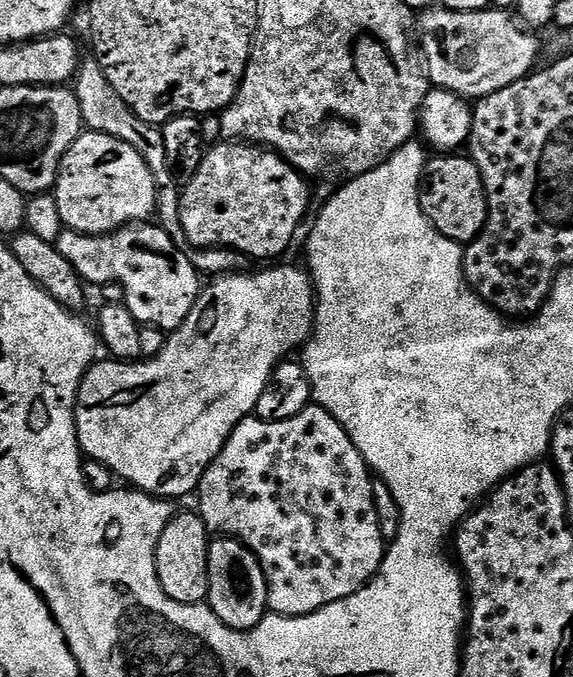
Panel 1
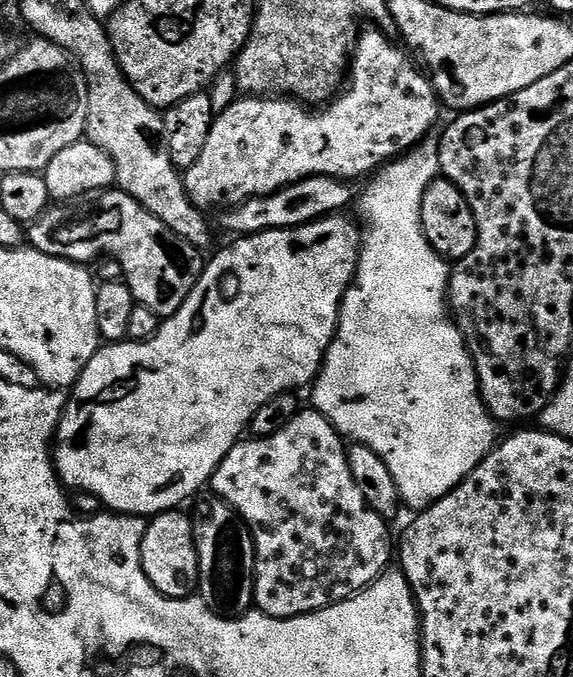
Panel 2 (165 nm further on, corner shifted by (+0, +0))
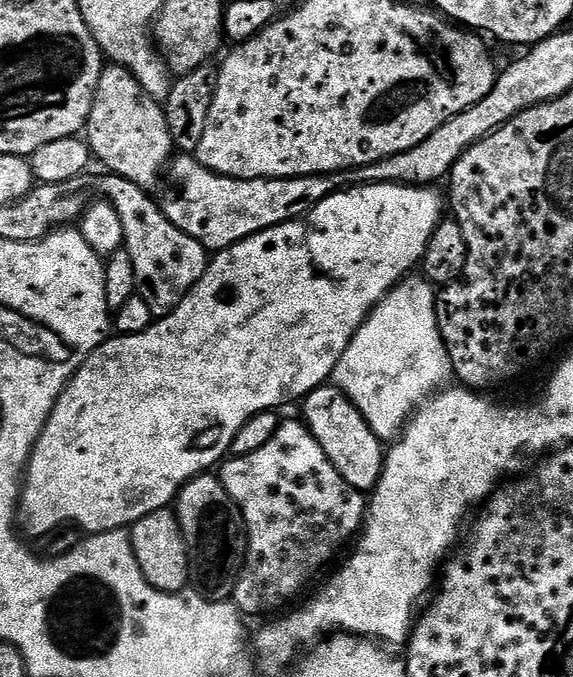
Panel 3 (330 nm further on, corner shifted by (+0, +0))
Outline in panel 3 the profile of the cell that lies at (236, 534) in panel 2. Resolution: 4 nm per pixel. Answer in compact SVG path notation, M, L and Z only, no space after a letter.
M205 474L196 476L180 489L180 495L174 501L174 511L180 523L180 532L186 542L188 574L195 595L201 596L203 600L213 600L216 604L231 601L240 570L244 567L244 557L248 554L248 532L244 528L240 507L232 501L220 479L215 475Z

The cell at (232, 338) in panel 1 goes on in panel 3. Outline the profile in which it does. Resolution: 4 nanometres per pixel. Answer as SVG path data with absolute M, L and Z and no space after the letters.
M361 184L337 190L318 202L318 206L314 206L314 210L300 220L267 228L215 253L209 259L208 269L202 278L198 278L180 305L170 315L159 317L142 334L116 334L95 348L69 380L64 393L56 399L46 426L32 447L18 505L18 520L22 528L24 524L23 531L28 531L32 536L44 536L63 524L77 524L78 527L85 528L85 533L88 534L127 529L142 518L168 508L180 495L180 489L185 484L196 476L205 475L212 467L215 469L229 455L234 434L238 434L238 430L242 430L242 426L246 426L254 414L283 409L283 404L303 401L315 388L327 385L332 380L332 371L338 366L342 354L346 354L346 346L350 346L354 334L376 307L376 303L405 279L415 264L417 267L423 261L434 230L446 212L445 197L440 197L436 191L432 186L414 184Z

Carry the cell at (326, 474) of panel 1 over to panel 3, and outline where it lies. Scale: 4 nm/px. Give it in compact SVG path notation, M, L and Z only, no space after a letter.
M285 419L274 438L270 438L262 450L225 459L218 472L218 479L224 483L232 501L240 507L244 528L248 532L248 554L244 557L244 567L240 570L231 599L231 603L245 617L256 616L259 612L268 612L271 608L280 608L290 603L319 574L320 567L330 563L336 551L364 527L365 493L351 488L344 481L342 474L334 470L330 458L326 458L322 446L318 446L312 437L311 428L299 419L296 420Z

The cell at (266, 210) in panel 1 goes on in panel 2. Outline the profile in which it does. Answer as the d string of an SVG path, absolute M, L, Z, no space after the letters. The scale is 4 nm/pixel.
M376 26L369 28L372 28L369 32L361 31L356 41L356 46L350 61L350 79L343 89L345 92L342 93L333 104L325 103L323 105L325 108L322 109L321 112L311 112L311 110L308 109L311 107L305 106L296 98L269 98L259 94L248 94L243 98L237 98L224 113L217 115L215 119L213 119L210 138L206 138L206 146L202 150L200 157L198 157L198 162L194 162L194 166L190 166L183 173L184 189L188 191L188 197L192 199L192 203L195 204L197 208L201 210L208 210L207 208L220 210L225 206L235 206L243 202L243 200L248 200L251 196L269 196L271 192L276 192L280 188L285 188L294 182L305 180L311 176L337 176L340 180L352 182L355 181L355 176L362 176L366 172L368 172L367 174L375 173L381 166L417 147L417 145L427 137L424 135L435 126L436 119L440 116L440 108L442 109L442 101L440 97L437 96L436 89L432 87L431 79L429 79L421 69L420 73L419 70L408 61L407 54L409 55L409 53L405 51L399 43L396 45L394 41L388 40L389 33L387 31L381 30Z

